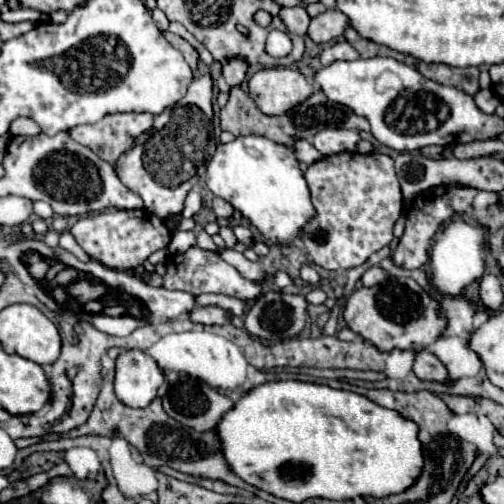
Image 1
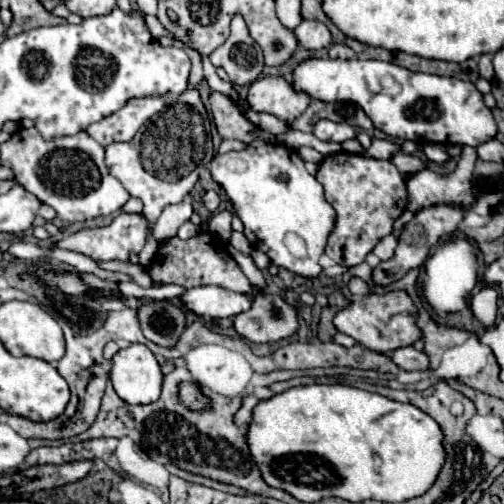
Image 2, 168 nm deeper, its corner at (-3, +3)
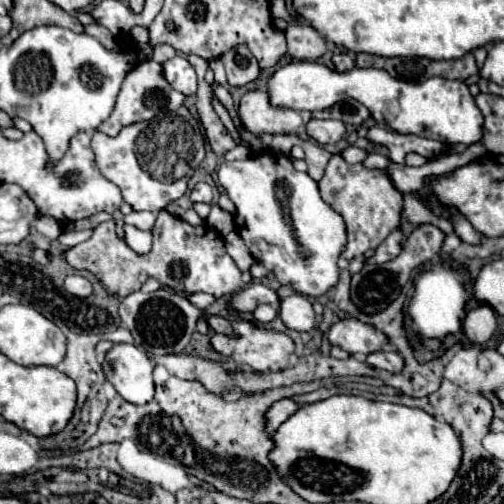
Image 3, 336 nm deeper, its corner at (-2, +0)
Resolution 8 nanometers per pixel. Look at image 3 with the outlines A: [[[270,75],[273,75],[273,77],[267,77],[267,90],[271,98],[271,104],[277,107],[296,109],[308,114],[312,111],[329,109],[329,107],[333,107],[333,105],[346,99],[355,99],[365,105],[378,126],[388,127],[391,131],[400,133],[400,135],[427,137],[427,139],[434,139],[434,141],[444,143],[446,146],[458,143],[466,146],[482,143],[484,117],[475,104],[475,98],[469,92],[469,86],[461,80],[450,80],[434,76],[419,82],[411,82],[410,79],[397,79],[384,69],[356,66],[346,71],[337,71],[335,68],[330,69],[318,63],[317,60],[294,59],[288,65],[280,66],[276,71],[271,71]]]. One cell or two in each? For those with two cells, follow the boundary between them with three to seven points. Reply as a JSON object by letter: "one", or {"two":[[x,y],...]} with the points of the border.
{"A":"one"}

